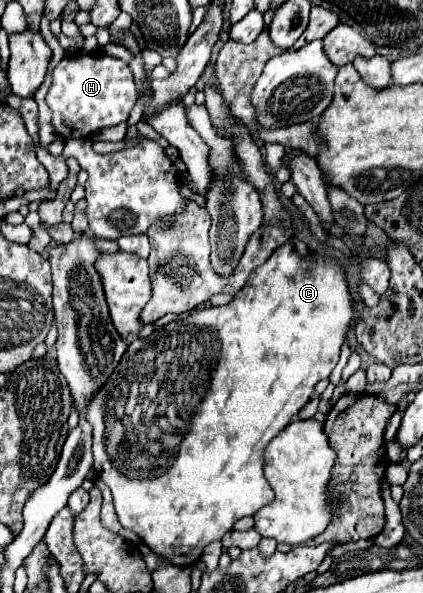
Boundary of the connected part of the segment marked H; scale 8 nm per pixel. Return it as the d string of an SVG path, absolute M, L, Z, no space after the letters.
M106 54L64 56L52 72L52 84L46 94L46 104L52 110L52 124L62 138L86 138L100 128L126 122L134 102L136 86L132 84L128 64Z

